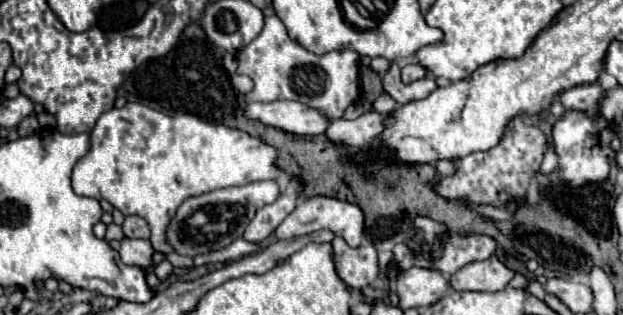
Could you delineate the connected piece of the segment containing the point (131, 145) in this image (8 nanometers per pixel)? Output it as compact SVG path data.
M142 103L104 113L90 133L90 151L76 163L72 187L78 195L106 199L124 215L140 215L150 225L154 251L170 253L164 231L180 203L190 195L202 195L230 185L280 179L278 151L262 139L240 129L214 125L194 115L168 117Z

